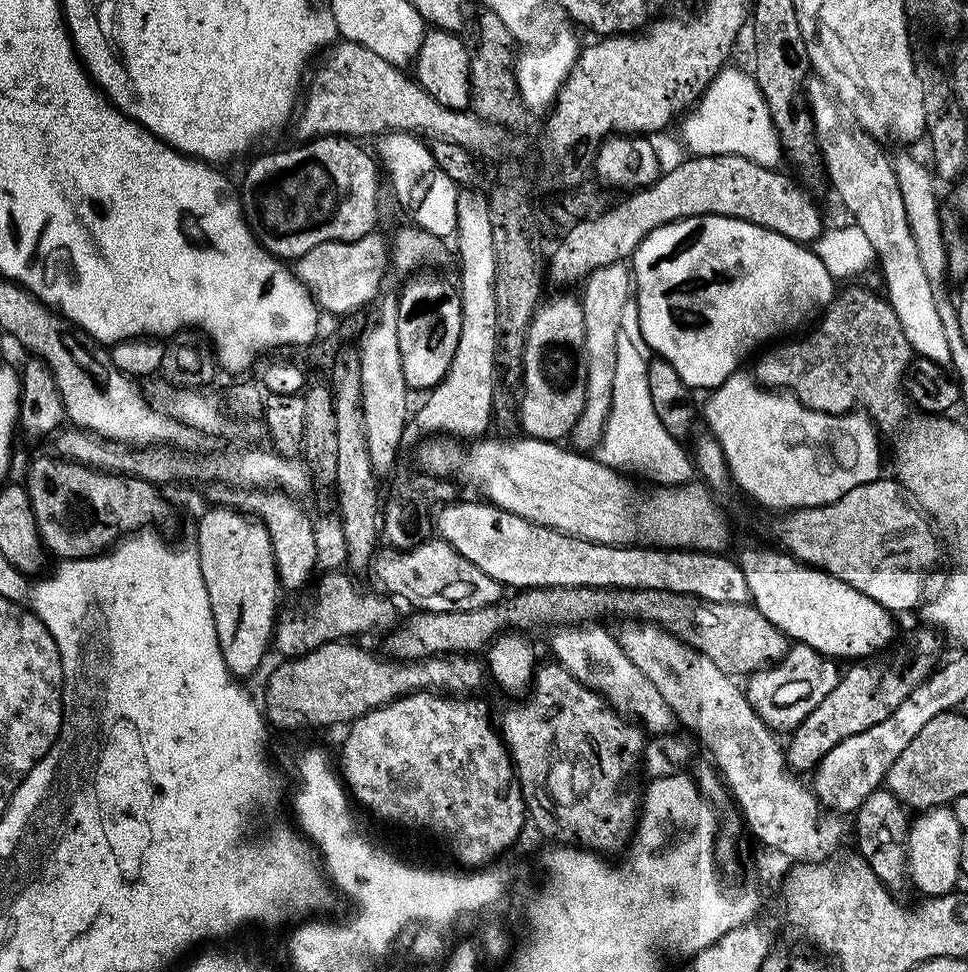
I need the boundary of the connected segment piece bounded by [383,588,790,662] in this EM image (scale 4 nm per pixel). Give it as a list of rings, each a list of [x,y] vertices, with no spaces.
[[[526,588],[512,594],[512,597],[501,598],[495,604],[488,604],[484,608],[478,610],[466,610],[465,612],[422,612],[419,610],[411,613],[413,616],[402,621],[400,628],[396,628],[388,636],[388,641],[385,642],[383,651],[387,653],[391,659],[395,661],[415,661],[422,660],[434,656],[447,656],[449,654],[480,654],[487,649],[488,645],[492,643],[495,636],[499,636],[501,632],[509,630],[529,630],[528,628],[540,628],[543,624],[554,624],[553,626],[567,626],[580,625],[585,622],[592,622],[597,619],[596,615],[600,616],[622,616],[620,618],[629,618],[635,621],[644,621],[646,624],[655,624],[657,627],[669,632],[672,636],[676,636],[683,643],[688,644],[696,651],[700,651],[706,657],[714,659],[719,662],[725,660],[772,660],[768,662],[779,662],[789,650],[790,641],[783,632],[780,632],[770,623],[770,621],[758,611],[751,603],[747,604],[719,604],[718,602],[710,602],[703,600],[697,596],[690,594],[678,594],[670,590],[642,590],[641,588]]]

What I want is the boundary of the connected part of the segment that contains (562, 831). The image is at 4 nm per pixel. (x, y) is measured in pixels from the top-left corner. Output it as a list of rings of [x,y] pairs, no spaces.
[[[557,662],[541,663],[537,667],[528,698],[525,704],[505,714],[502,739],[512,757],[527,811],[544,811],[548,815],[540,828],[541,834],[549,836],[552,842],[579,846],[597,854],[623,849],[638,828],[638,796],[632,792],[620,792],[620,787],[635,768],[641,767],[645,729],[631,719],[623,720],[620,717],[623,715],[600,693],[576,680]]]

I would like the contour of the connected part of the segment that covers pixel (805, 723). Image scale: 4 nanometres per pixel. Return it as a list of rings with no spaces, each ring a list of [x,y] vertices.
[[[923,627],[916,632],[917,638],[920,639],[920,652],[915,652],[912,648],[893,647],[887,654],[880,654],[875,658],[865,658],[843,669],[838,686],[834,686],[834,690],[830,690],[830,694],[826,694],[822,698],[822,702],[818,702],[818,706],[812,709],[791,733],[792,741],[786,744],[789,769],[815,769],[820,759],[834,746],[838,746],[838,742],[842,742],[842,738],[850,738],[850,734],[858,734],[862,730],[870,730],[870,726],[878,726],[878,722],[886,722],[886,718],[890,718],[890,714],[894,714],[894,710],[898,710],[898,706],[902,706],[902,702],[906,702],[906,698],[912,691],[918,686],[922,686],[922,682],[926,682],[928,677],[937,671],[936,659],[940,656],[941,633],[935,627]]]

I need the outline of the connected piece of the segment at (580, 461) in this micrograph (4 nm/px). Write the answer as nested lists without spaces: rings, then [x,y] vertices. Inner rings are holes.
[[[535,438],[488,439],[477,439],[473,443],[476,445],[465,454],[464,461],[460,464],[460,472],[464,475],[465,482],[473,484],[487,503],[497,504],[502,510],[518,514],[532,524],[553,528],[566,536],[577,536],[599,544],[624,546],[629,543],[628,536],[636,532],[636,492],[627,480],[627,475],[601,464],[591,455],[581,454],[571,447],[563,448],[565,445],[560,442]]]

